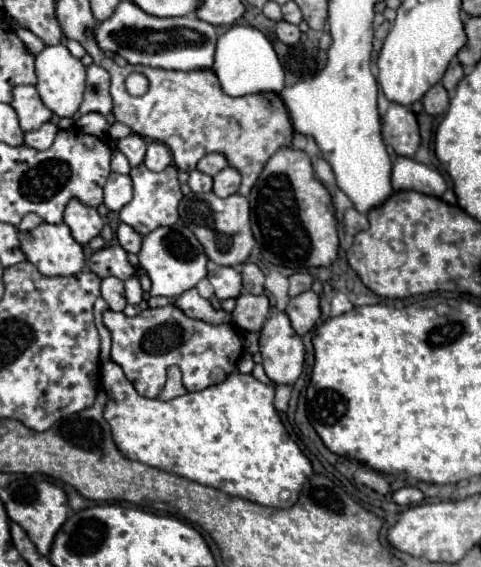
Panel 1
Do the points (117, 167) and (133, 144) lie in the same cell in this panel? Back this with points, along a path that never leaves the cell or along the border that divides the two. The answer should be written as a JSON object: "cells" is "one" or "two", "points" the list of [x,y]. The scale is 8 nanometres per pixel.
{"cells":"two","points":[[117,151],[122,152],[126,156],[126,159],[128,159],[128,163],[130,163],[131,168]]}

